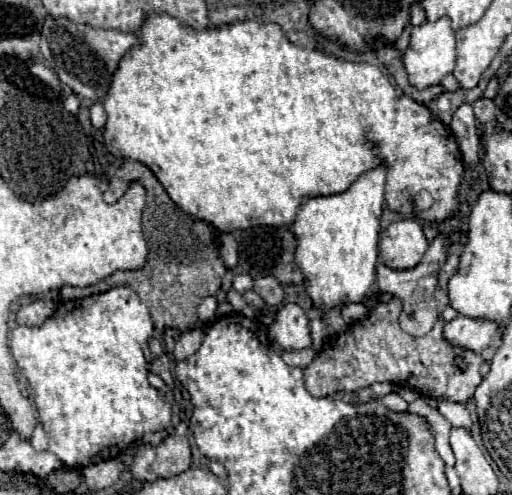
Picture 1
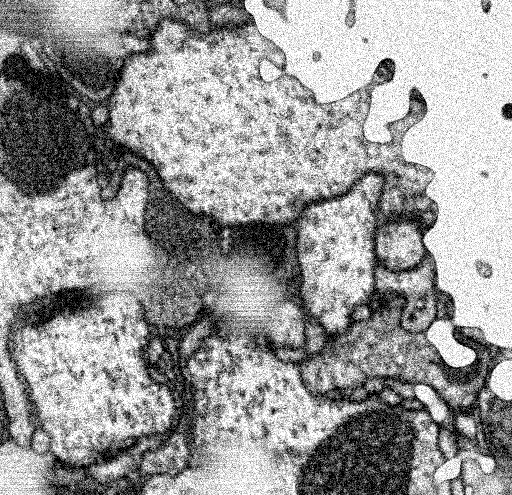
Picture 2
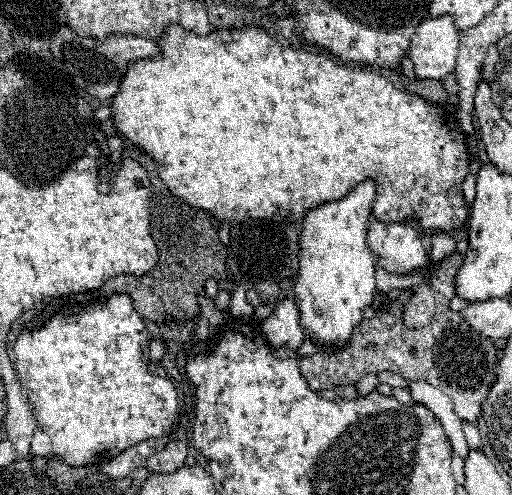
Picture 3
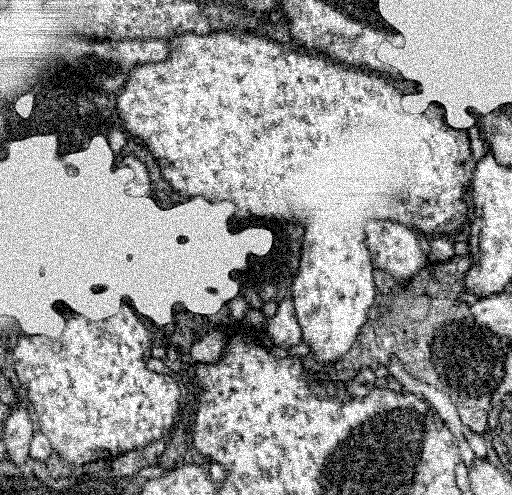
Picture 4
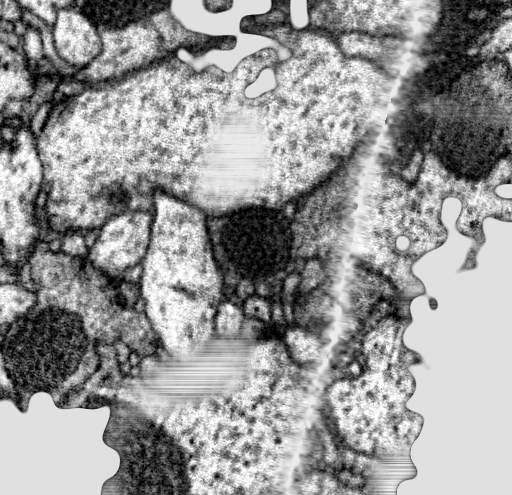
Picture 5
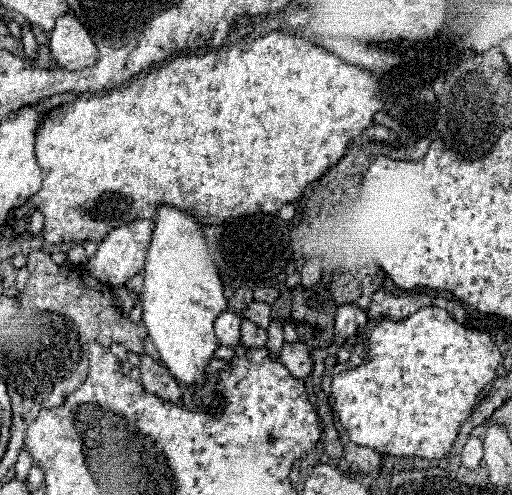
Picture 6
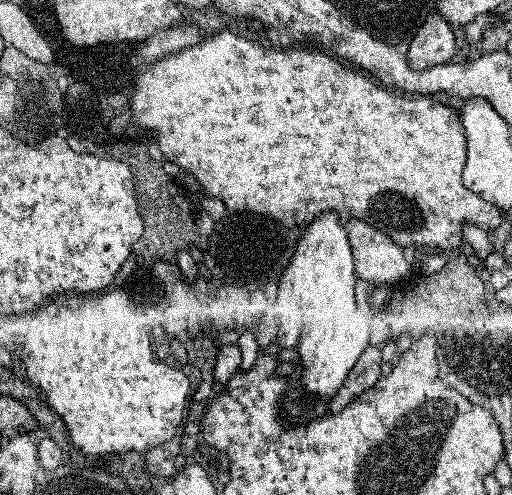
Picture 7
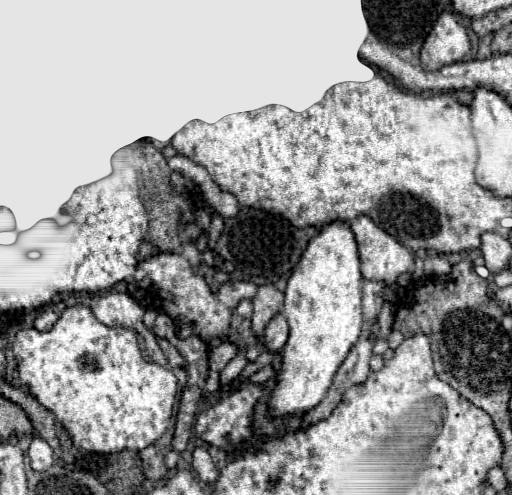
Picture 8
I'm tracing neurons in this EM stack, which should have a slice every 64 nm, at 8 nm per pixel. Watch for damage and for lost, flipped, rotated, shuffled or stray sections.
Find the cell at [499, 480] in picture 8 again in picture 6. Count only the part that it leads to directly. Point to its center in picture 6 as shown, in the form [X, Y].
[22, 466]

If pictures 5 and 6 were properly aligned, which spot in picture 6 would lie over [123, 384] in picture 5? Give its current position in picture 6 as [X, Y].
[121, 391]

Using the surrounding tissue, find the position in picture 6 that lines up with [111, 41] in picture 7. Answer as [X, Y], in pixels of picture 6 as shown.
[390, 40]

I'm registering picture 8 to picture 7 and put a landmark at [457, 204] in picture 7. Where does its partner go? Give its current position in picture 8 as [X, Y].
[467, 203]

